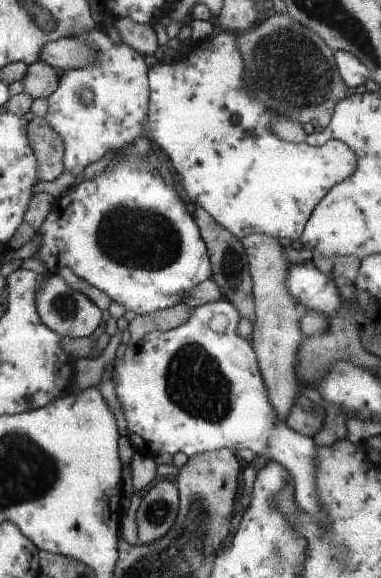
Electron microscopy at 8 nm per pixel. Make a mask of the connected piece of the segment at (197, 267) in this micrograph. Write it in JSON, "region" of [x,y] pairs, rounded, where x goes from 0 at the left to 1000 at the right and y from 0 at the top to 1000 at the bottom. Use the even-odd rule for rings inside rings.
{"region":[[[315,277],[302,289],[244,310],[215,311],[171,339],[136,349],[134,365],[100,401],[105,422],[87,445],[115,455],[123,474],[150,476],[160,462],[186,465],[218,486],[286,510],[297,522],[328,528],[354,545],[386,545],[475,526],[491,503],[554,481],[549,438],[501,370],[459,324],[423,306],[404,277],[391,282]]]}

